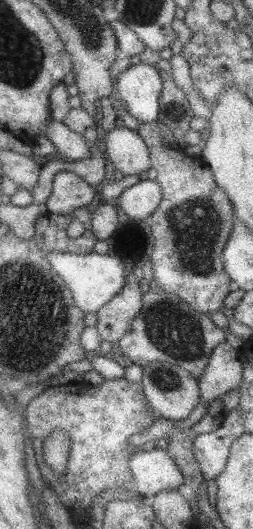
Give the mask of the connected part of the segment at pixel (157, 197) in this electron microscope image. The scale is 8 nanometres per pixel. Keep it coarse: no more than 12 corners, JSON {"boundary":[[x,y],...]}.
{"boundary":[[144,176],[125,187],[117,206],[147,219],[161,202],[160,184]]}

